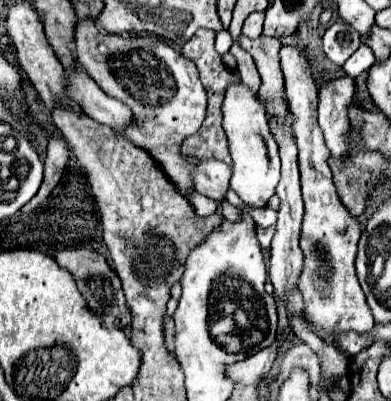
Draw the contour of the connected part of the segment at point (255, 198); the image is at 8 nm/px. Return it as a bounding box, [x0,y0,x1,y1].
[222,80,280,208]

